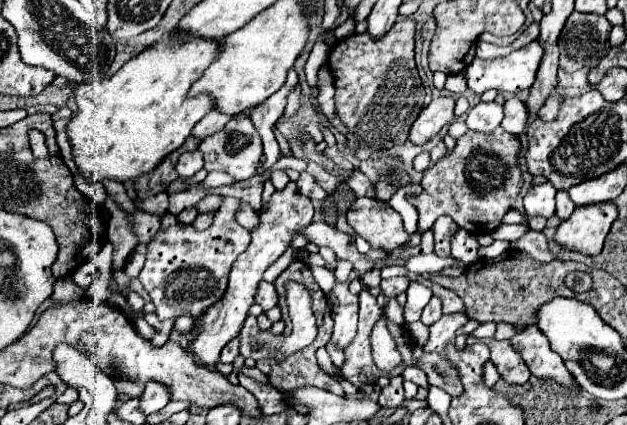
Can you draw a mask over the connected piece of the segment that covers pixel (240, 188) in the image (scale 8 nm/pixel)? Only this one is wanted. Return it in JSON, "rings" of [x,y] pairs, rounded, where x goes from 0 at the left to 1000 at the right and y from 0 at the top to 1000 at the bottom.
{"rings":[[[402,414],[396,424],[386,424],[370,438],[351,438],[351,461],[373,461],[386,475],[396,475],[408,499],[415,494],[415,466],[418,466],[418,414]]]}

